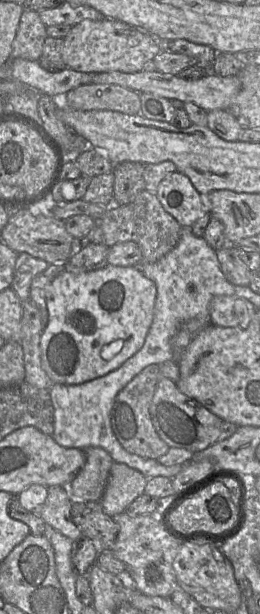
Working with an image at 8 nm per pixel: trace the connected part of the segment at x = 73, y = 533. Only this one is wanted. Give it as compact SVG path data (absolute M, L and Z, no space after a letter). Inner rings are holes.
M49 487L46 501L39 516L47 525L72 541L76 541L83 537L71 518L72 503L68 487Z

